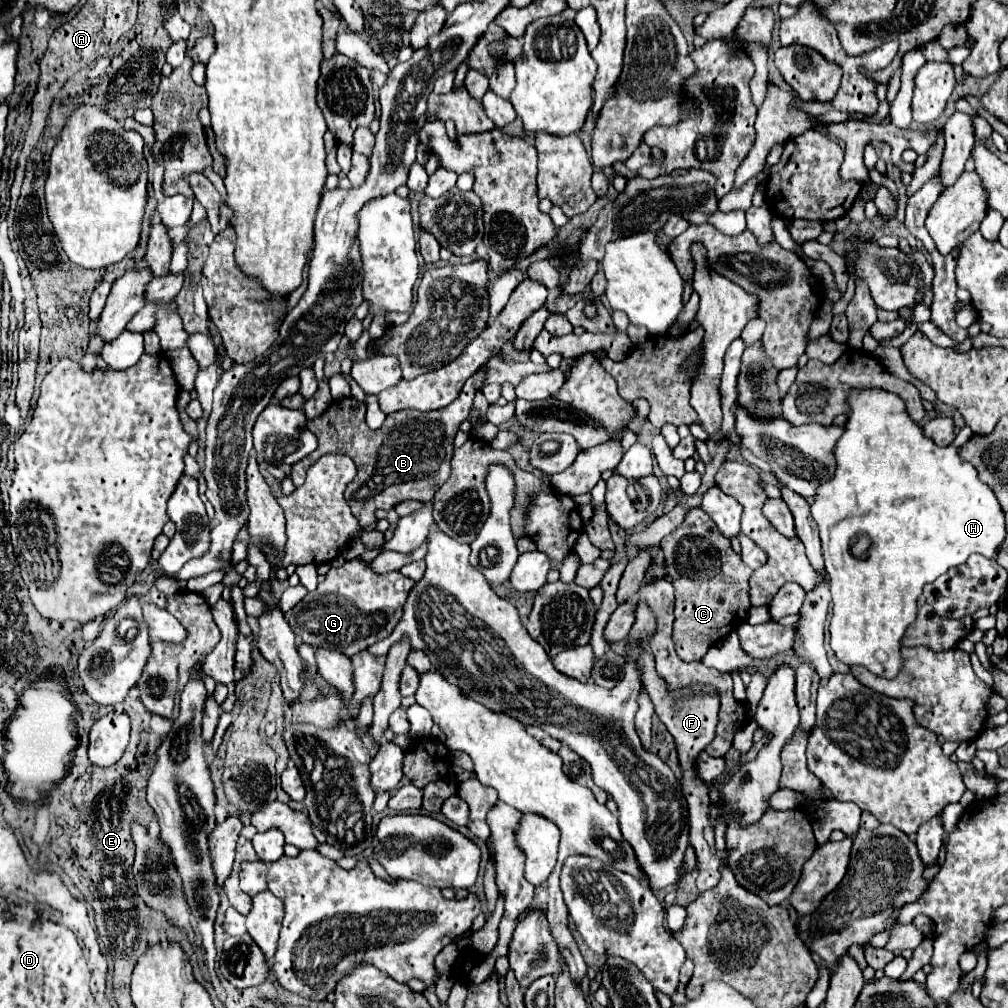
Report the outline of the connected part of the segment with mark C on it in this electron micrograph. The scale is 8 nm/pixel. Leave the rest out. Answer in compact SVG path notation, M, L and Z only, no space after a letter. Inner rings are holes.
M702 508L688 510L684 522L676 530L672 530L668 536L662 538L660 550L664 552L664 564L668 568L668 578L672 580L676 588L676 604L674 604L676 620L674 620L674 632L672 632L676 654L684 662L702 660L704 654L716 642L720 642L724 636L728 636L732 630L736 630L740 624L746 622L746 616L750 610L748 578L752 570L740 560L740 556L732 552L730 540L718 532L716 524L712 524L712 518Z

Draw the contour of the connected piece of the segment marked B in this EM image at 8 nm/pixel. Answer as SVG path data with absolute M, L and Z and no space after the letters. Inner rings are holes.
M486 368L468 378L460 396L450 406L432 412L400 410L396 414L388 414L378 430L370 430L366 426L366 406L356 398L332 402L322 416L308 420L308 430L316 434L318 448L290 468L292 484L300 488L306 480L306 470L324 454L346 454L358 466L356 478L348 484L346 500L352 508L352 514L360 520L360 524L364 524L364 528L372 528L376 524L376 510L390 510L404 500L430 502L436 490L450 476L454 436L458 426L472 410L474 396L484 382L484 372Z

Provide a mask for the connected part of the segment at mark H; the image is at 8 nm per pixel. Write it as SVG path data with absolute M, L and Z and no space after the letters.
M856 388L856 392L848 392L848 406L850 406L850 410L848 410L848 420L844 424L844 434L840 436L840 440L836 442L836 448L832 450L834 456L836 456L836 472L832 474L832 480L828 480L826 484L820 484L820 488L816 488L814 504L810 506L812 518L816 520L818 530L820 530L822 556L824 556L826 572L828 572L828 578L830 578L830 592L832 592L830 646L836 652L840 662L844 662L848 666L864 666L870 672L878 674L878 676L894 678L902 668L900 638L904 636L908 624L912 624L914 618L916 618L916 610L918 610L916 608L916 598L922 594L924 584L936 580L948 568L964 564L964 560L968 560L970 554L982 554L986 558L996 558L998 546L1002 544L1002 540L1006 536L1004 512L1002 512L994 492L984 482L978 480L976 468L960 458L960 446L964 446L973 435L969 426L965 425L960 430L950 446L940 448L932 440L928 440L928 436L924 436L924 428L908 416L904 400L900 400L900 396L896 396L892 392L888 394L882 388L864 388L864 390Z

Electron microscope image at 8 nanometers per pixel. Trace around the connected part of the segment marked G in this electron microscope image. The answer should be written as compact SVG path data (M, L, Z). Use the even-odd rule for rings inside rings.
M354 558L338 568L330 568L326 578L316 588L314 602L300 602L292 608L290 626L302 642L310 646L322 646L338 650L346 656L366 650L368 646L390 636L402 616L402 606L416 582L394 570L388 574L376 574L368 568L368 562Z

